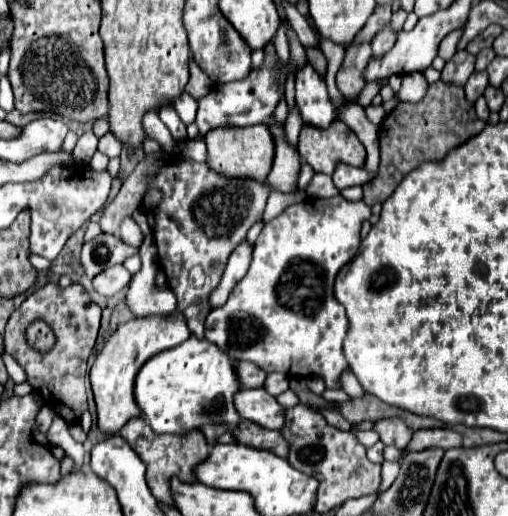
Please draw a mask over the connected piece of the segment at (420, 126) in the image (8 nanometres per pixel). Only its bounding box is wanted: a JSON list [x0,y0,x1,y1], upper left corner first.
[364,80,486,206]

